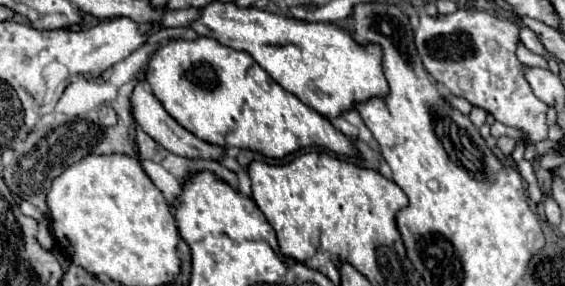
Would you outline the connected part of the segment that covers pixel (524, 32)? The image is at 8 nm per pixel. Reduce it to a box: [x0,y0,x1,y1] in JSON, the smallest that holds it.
[519,25,549,55]

